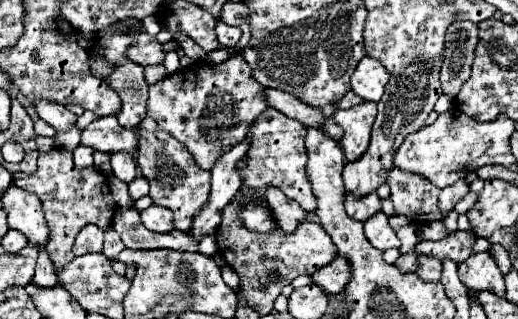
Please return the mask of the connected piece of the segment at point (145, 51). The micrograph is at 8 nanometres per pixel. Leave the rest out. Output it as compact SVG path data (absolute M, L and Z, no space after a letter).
M138 38L132 42L132 46L126 50L126 58L140 66L148 64L162 64L164 62L164 48L156 38Z

